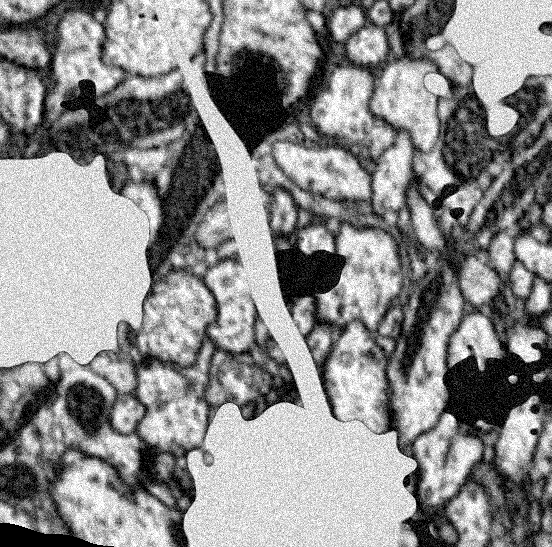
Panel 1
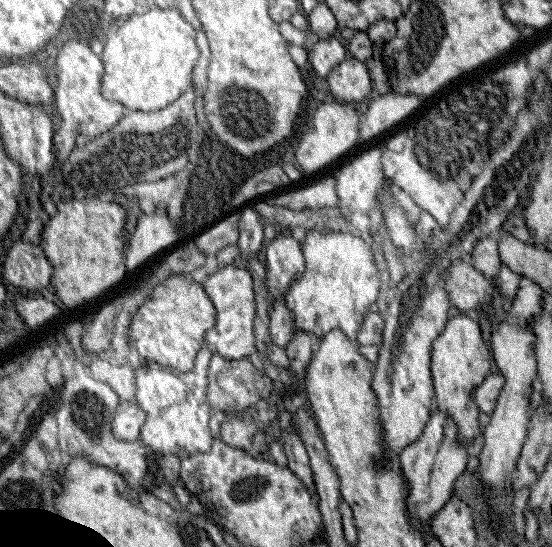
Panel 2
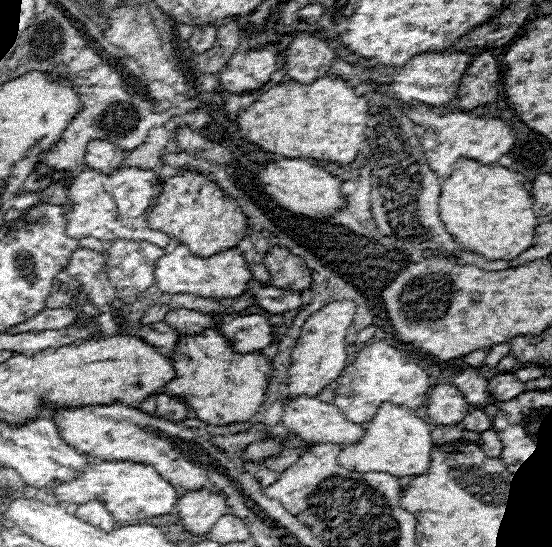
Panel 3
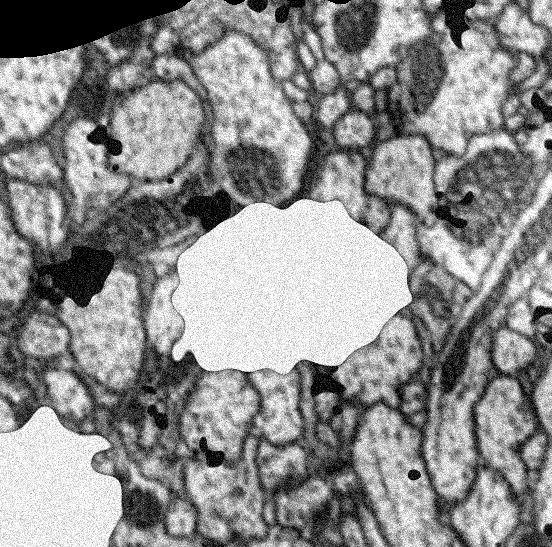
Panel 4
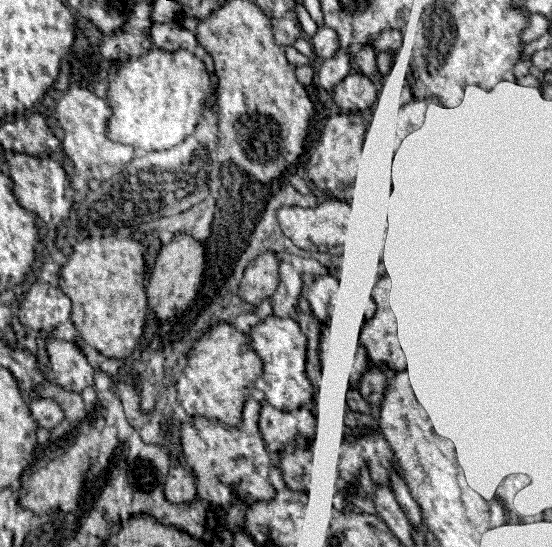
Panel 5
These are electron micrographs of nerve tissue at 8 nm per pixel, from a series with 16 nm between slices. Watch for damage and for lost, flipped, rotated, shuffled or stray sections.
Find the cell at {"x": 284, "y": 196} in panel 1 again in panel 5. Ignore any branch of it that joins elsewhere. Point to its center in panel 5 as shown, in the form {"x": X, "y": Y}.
{"x": 284, "y": 300}

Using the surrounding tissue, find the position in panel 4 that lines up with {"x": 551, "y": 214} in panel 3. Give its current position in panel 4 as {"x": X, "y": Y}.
{"x": 146, "y": 67}

